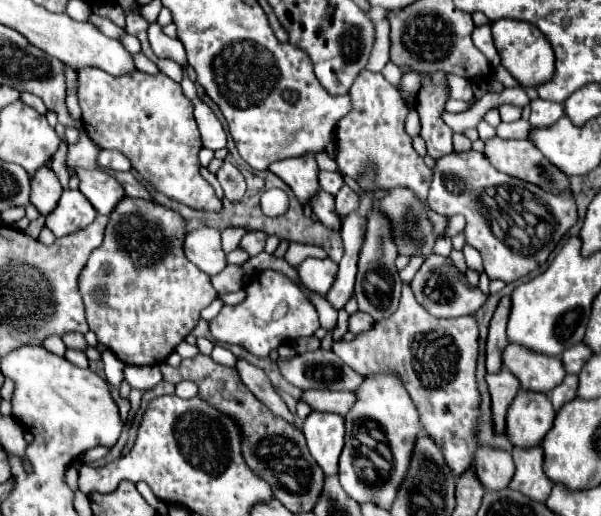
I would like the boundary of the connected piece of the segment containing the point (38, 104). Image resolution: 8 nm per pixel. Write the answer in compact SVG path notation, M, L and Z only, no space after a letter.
M21 92L20 99L22 100L23 103L33 107L40 114L45 115L47 113L47 107L45 106L43 101L36 95L33 95L28 92Z

